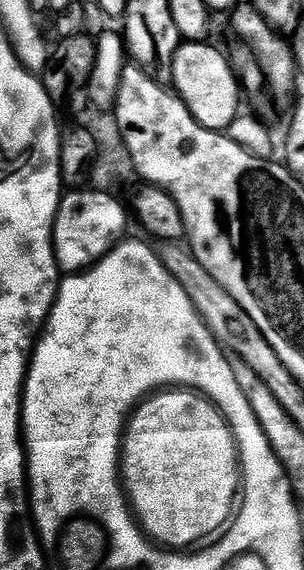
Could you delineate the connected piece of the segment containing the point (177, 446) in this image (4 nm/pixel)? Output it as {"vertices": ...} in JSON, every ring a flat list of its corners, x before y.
{"vertices":[[187,389,161,390,159,393,145,398,135,408,134,414,129,418,126,424,126,430,122,436,120,469,122,472,122,486,126,492,126,498,134,512,135,518,138,520,141,528,145,532,150,533,151,538,157,544,163,545,168,549,188,549,191,548,188,547,191,543,196,543,199,539,206,538,207,535,213,534,212,536,215,536,233,518,234,508,238,503,238,492,242,487,240,454,236,452,236,442,234,441,227,421,224,419,224,414,210,400,204,398,203,395]]}

